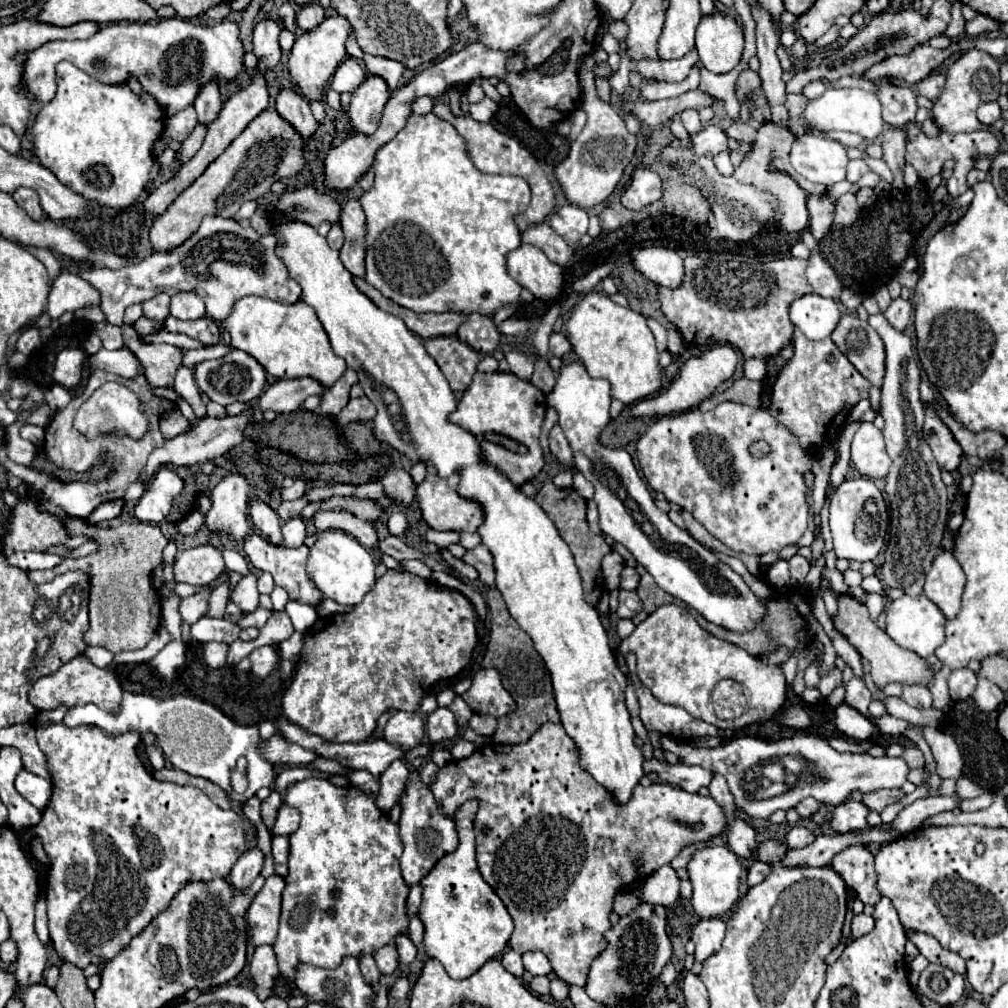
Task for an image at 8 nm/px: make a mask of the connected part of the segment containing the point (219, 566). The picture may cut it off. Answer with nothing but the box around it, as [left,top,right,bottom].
[174,545,224,585]

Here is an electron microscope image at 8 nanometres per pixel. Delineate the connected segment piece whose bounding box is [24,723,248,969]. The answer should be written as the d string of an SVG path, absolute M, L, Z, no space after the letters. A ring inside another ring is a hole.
M48 725L40 727L36 731L36 739L40 745L40 751L46 755L46 767L50 771L52 779L52 795L48 801L46 811L42 813L42 819L36 827L24 831L24 837L28 839L30 835L38 835L44 843L44 851L50 857L50 871L48 871L48 887L46 887L46 901L48 901L48 929L50 929L50 941L54 945L56 955L62 961L68 961L72 965L80 965L84 969L88 963L102 965L104 961L112 959L116 955L116 949L124 947L136 933L140 933L160 909L168 907L168 901L178 893L178 889L188 883L188 881L210 881L212 877L228 877L232 865L236 859L248 849L246 839L244 839L244 825L242 819L236 811L232 809L220 809L214 805L200 789L196 787L180 787L174 783L162 783L156 781L140 763L136 747L140 743L140 733L138 731L126 731L120 735L108 735L104 729L96 725L78 725L78 727L64 727L60 725Z

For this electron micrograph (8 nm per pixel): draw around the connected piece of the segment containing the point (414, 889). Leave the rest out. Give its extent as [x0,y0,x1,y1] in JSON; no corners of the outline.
[406,884,422,917]

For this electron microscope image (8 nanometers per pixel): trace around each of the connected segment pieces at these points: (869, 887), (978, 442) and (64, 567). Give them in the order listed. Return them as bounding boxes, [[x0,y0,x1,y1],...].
[[830,847,882,905],[934,403,1006,459],[28,519,168,651]]

